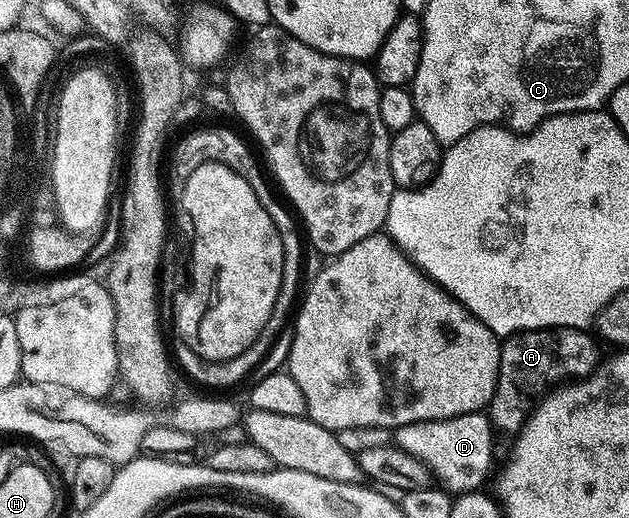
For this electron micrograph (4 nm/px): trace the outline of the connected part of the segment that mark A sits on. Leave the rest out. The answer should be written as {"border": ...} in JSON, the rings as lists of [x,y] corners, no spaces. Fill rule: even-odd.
{"border":[[[536,328],[530,332],[515,332],[501,340],[497,385],[487,405],[489,422],[498,433],[521,431],[535,407],[532,396],[540,397],[550,386],[592,373],[599,363],[598,341],[589,334],[584,328]]]}

